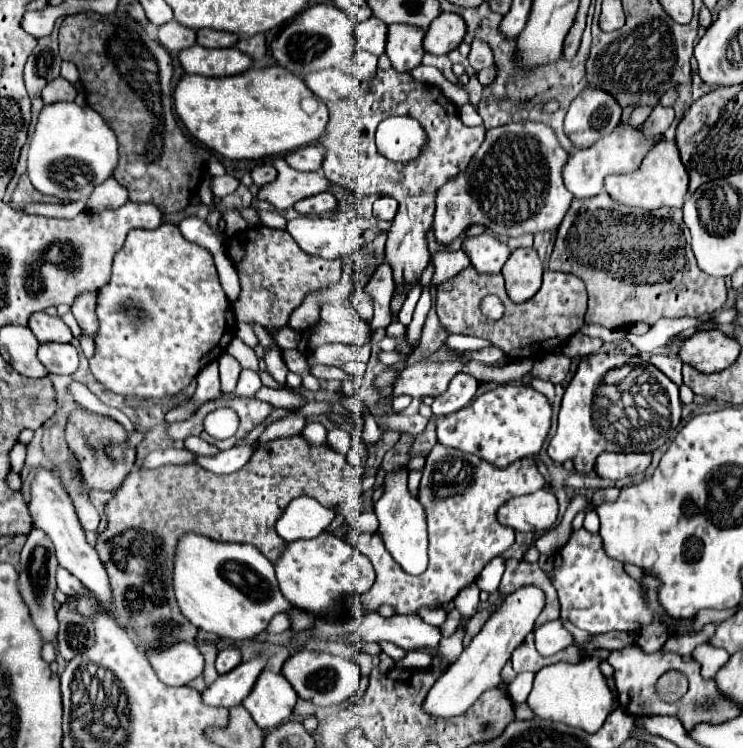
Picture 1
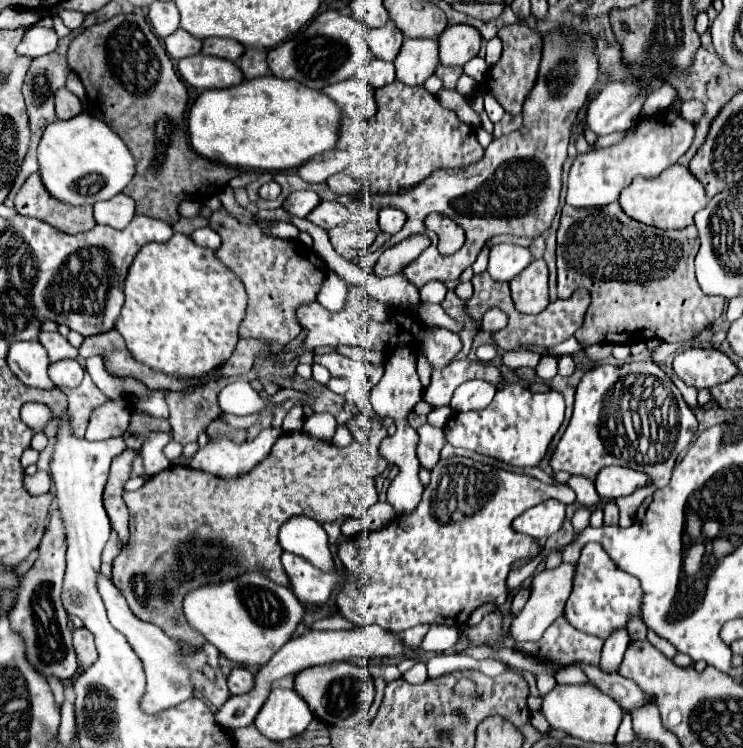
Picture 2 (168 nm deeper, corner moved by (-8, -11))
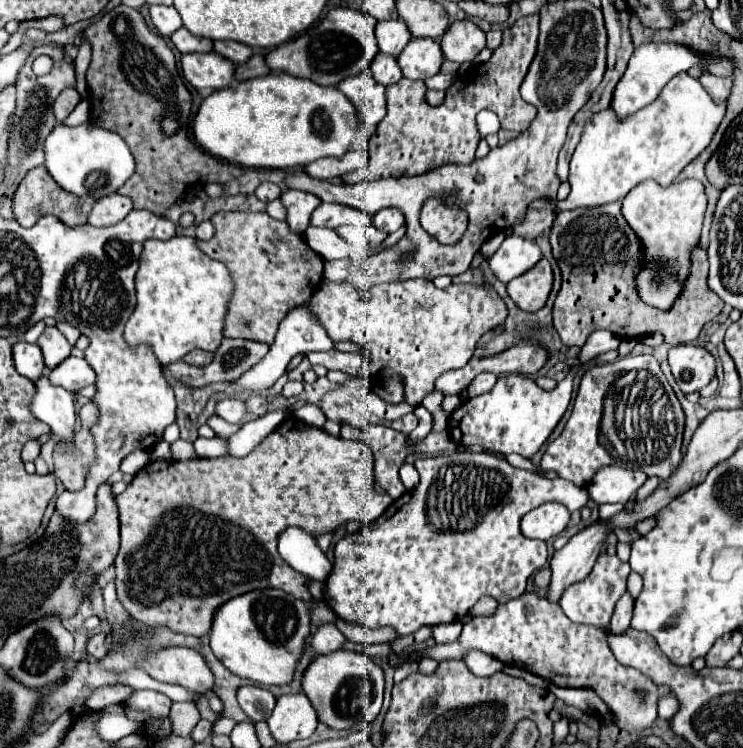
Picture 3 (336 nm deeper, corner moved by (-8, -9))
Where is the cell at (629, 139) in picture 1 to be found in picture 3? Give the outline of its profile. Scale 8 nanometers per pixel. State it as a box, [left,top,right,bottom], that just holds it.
[558,72,726,210]

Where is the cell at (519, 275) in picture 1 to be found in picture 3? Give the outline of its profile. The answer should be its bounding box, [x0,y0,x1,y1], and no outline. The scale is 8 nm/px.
[506,258,552,312]

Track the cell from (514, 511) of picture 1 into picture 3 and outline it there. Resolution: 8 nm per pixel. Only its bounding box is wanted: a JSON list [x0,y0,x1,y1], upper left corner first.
[522,502,570,540]

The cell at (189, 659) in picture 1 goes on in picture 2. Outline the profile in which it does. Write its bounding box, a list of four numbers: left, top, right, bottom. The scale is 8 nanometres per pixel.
[98,572,194,712]

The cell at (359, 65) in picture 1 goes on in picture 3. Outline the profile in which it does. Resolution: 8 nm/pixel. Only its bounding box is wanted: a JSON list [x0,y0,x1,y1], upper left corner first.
[372,52,402,86]

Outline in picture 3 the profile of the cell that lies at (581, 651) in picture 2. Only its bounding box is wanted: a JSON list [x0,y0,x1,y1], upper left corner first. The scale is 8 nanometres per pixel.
[418,588,672,732]

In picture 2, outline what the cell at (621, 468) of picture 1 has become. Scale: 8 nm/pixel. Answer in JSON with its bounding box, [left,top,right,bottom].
[594,466,648,500]

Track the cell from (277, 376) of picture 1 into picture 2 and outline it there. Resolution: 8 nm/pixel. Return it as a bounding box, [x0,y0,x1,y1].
[282,403,305,432]

